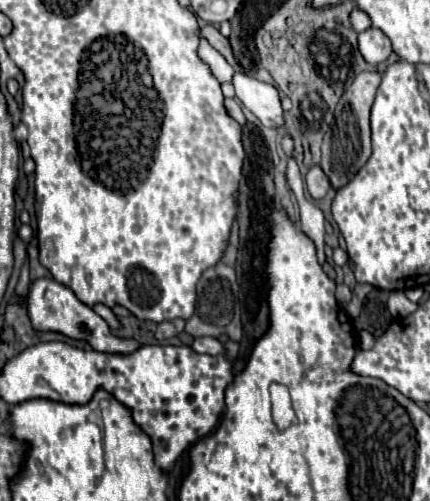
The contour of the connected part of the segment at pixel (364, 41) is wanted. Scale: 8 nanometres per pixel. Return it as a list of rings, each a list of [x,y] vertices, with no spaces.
[[[371,27],[363,33],[359,33],[359,51],[369,65],[379,65],[391,55],[393,49],[391,49],[391,41],[387,39],[387,35],[383,35],[383,31]]]

